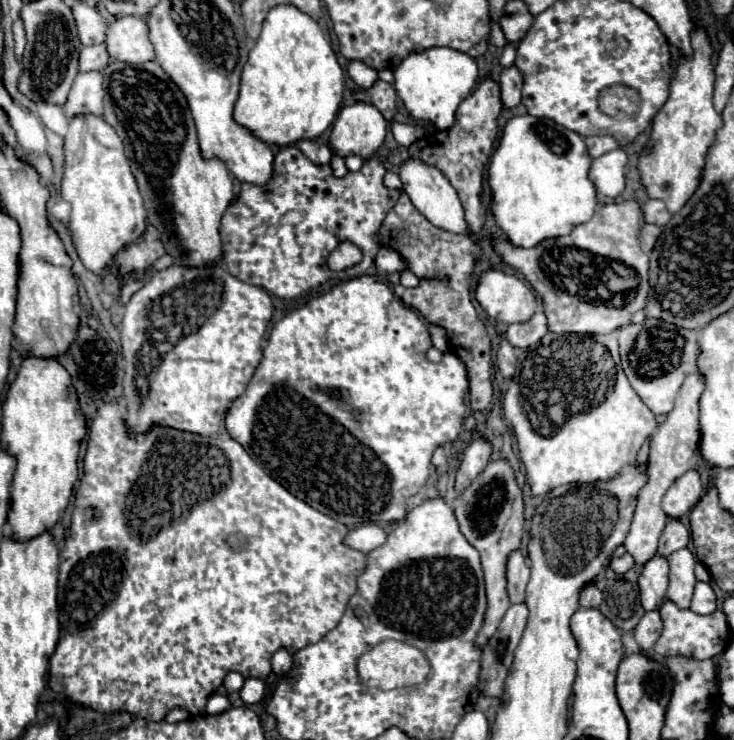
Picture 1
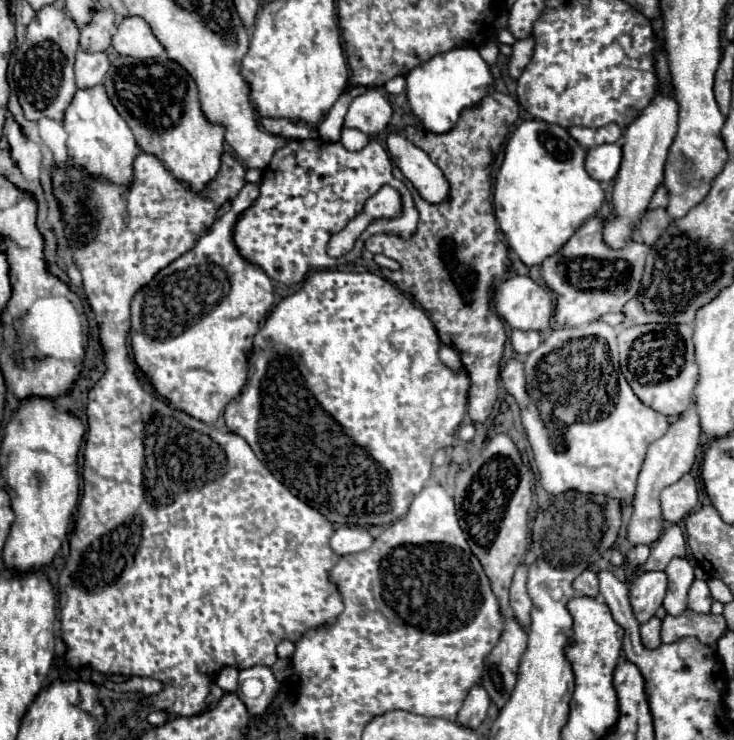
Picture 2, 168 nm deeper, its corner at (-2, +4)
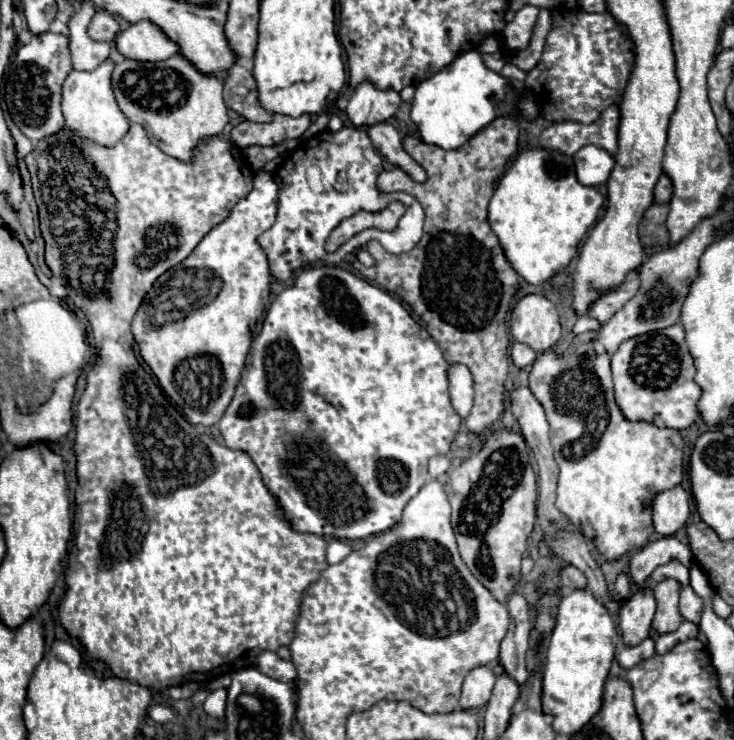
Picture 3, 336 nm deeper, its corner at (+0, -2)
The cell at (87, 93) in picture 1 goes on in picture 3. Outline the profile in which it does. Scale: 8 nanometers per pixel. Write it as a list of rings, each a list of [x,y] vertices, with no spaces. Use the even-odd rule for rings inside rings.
[[[82,2],[78,12],[72,16],[68,28],[70,28],[70,52],[72,52],[72,68],[80,72],[92,72],[110,56],[110,44],[108,42],[94,42],[86,28],[90,18],[94,16],[94,6],[88,2]]]

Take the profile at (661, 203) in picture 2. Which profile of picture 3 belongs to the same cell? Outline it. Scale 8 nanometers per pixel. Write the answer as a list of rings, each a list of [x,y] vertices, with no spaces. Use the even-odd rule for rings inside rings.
[[[660,176],[656,188],[654,188],[654,202],[656,204],[668,204],[672,198],[672,182],[668,180],[668,176]]]

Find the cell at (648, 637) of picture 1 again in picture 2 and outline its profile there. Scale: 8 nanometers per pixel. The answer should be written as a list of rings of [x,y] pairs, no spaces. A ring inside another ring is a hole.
[[[654,616],[650,618],[646,624],[640,626],[640,638],[642,638],[642,644],[646,648],[658,648],[662,642],[660,642],[660,620]]]

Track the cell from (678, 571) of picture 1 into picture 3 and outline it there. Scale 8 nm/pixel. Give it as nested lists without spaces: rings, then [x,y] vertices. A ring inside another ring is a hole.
[[[666,578],[660,584],[656,584],[656,588],[654,588],[658,608],[656,608],[656,616],[654,616],[654,624],[652,626],[660,634],[674,632],[682,622],[682,616],[678,612],[680,590],[682,590],[682,586],[674,578]]]

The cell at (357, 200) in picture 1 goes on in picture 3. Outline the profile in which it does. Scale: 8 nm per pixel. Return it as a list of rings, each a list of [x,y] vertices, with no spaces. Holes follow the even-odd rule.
[[[344,126],[340,132],[324,130],[324,134],[314,136],[302,142],[292,150],[290,156],[280,164],[280,172],[276,176],[278,182],[278,214],[276,222],[270,230],[260,234],[258,244],[264,248],[270,264],[270,272],[276,280],[286,280],[294,274],[296,268],[304,268],[306,264],[324,262],[338,264],[346,254],[364,246],[368,240],[378,240],[384,250],[392,254],[402,254],[412,250],[422,238],[424,226],[424,210],[418,200],[404,192],[380,192],[376,186],[378,174],[384,170],[382,154],[372,146],[368,132],[364,128]],[[392,198],[404,198],[406,214],[400,218],[398,226],[392,232],[382,230],[364,230],[350,238],[338,252],[328,254],[324,250],[324,242],[330,232],[346,218],[354,216],[360,210],[382,210],[390,204]]]

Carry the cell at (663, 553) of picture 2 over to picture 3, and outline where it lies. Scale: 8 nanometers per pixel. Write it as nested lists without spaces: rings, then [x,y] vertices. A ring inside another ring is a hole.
[[[670,560],[670,562],[662,564],[662,566],[658,566],[658,568],[652,572],[650,578],[652,578],[654,582],[660,582],[660,580],[664,580],[664,578],[676,578],[676,580],[680,580],[682,586],[686,586],[686,584],[688,584],[688,568],[686,568],[682,562],[678,562],[678,560]]]

